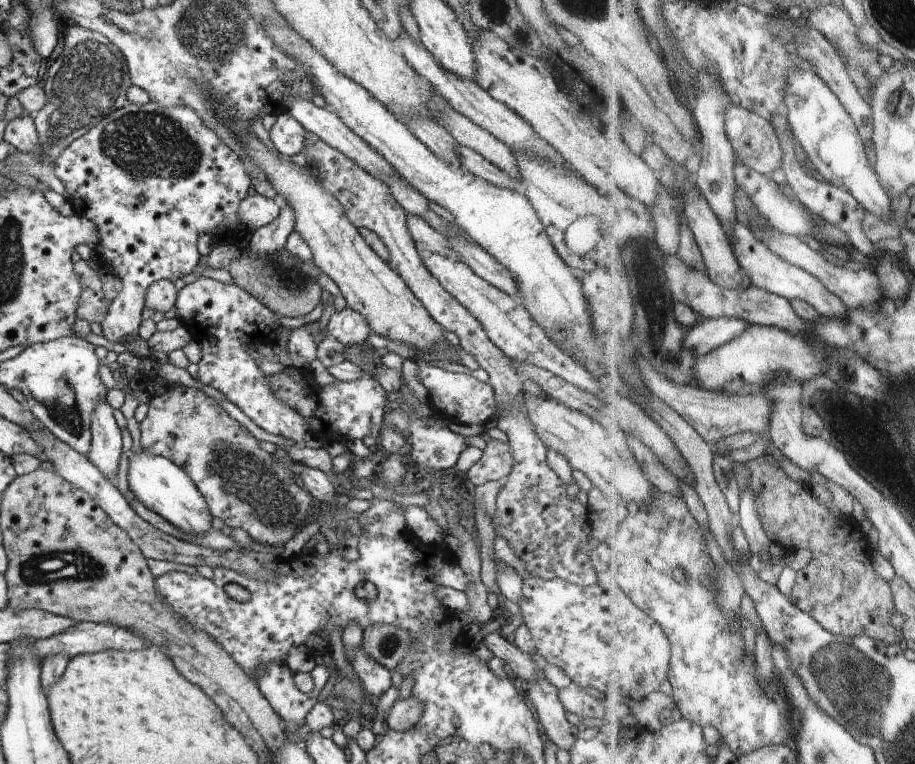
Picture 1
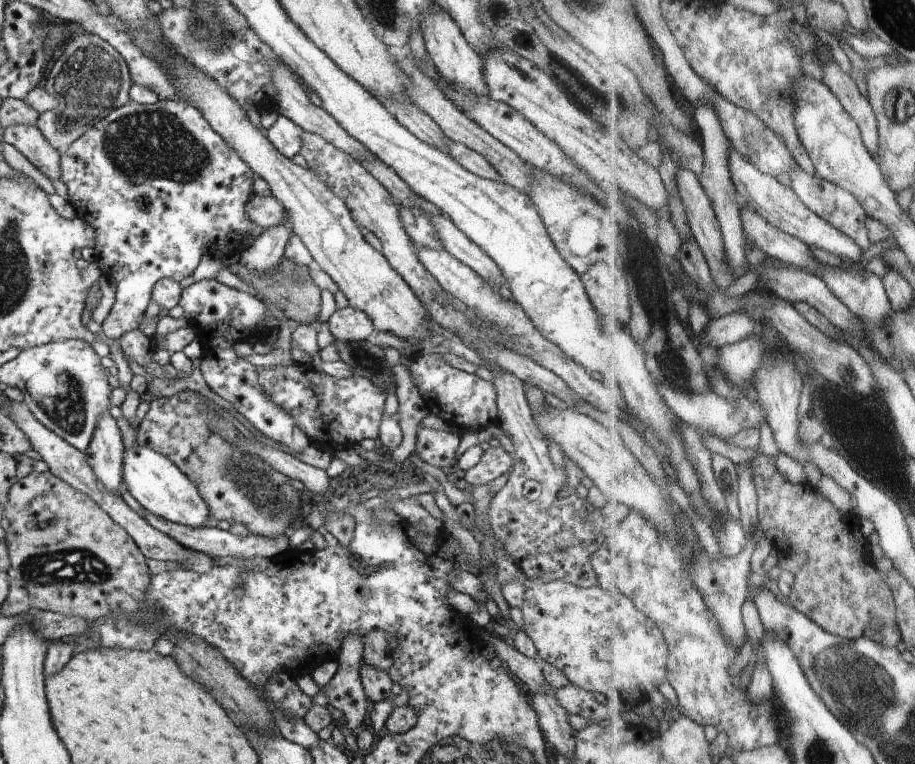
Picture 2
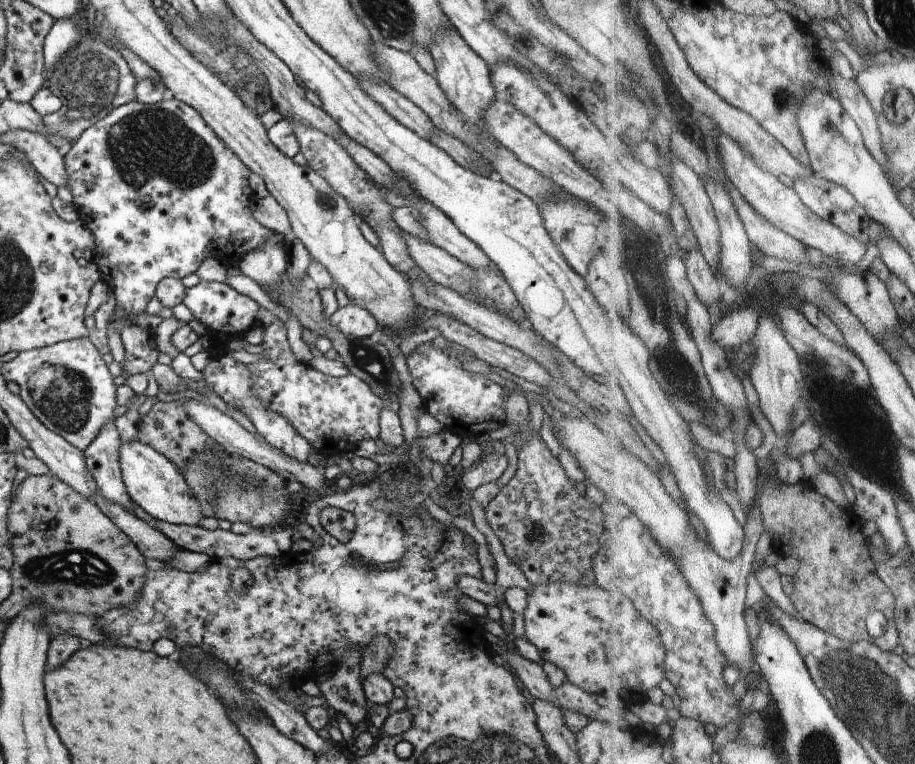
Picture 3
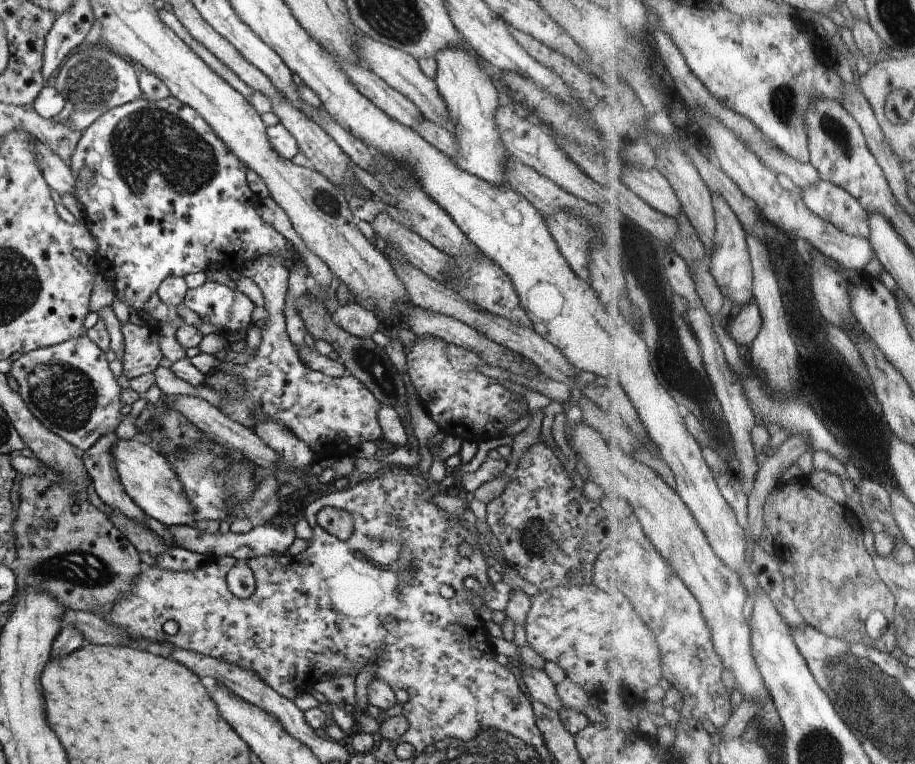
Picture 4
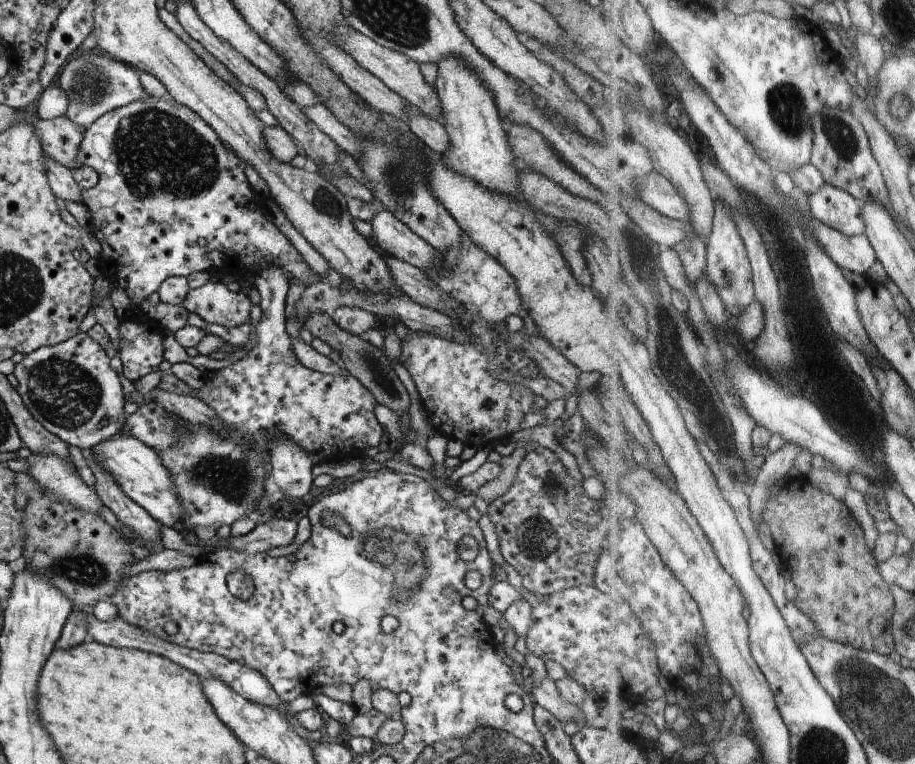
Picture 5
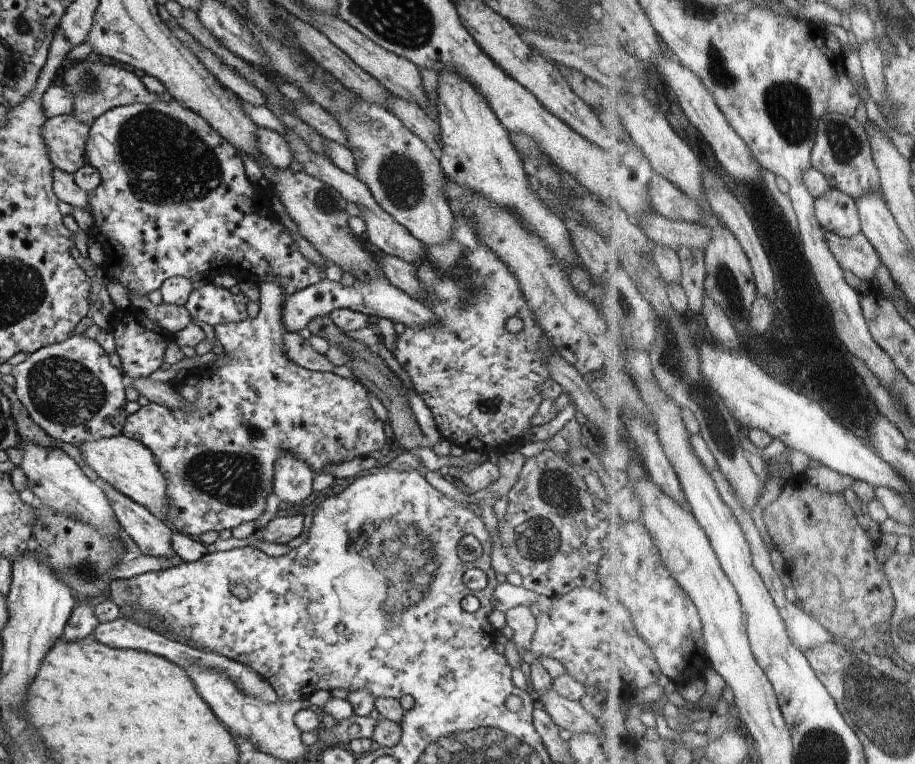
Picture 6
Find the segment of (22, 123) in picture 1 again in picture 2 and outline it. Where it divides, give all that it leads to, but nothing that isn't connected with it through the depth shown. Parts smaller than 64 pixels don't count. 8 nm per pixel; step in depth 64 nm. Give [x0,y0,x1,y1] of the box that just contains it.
[3,124,60,180]

